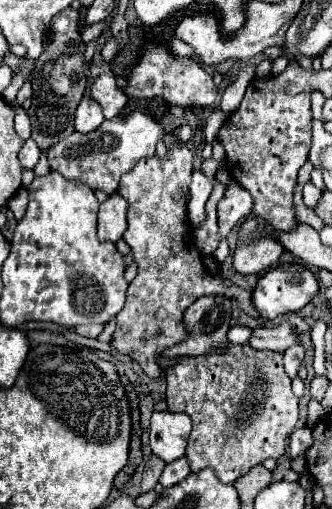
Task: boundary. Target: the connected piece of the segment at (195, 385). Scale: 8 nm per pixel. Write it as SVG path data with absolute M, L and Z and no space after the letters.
M219 346L203 356L181 356L165 370L167 406L171 412L185 412L193 420L193 430L187 444L187 460L191 472L203 468L215 470L223 484L233 484L253 466L267 458L277 460L287 450L287 442L297 424L297 398L291 392L291 380L283 370L283 354L271 350L253 350L251 346Z

